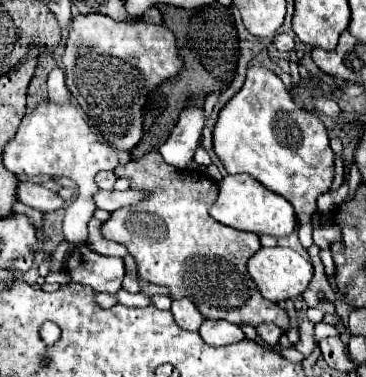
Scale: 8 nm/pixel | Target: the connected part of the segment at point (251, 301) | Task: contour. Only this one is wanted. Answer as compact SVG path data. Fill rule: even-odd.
M151 151L143 155L141 159L131 159L127 165L117 167L115 175L127 177L131 181L131 189L139 187L141 191L151 191L151 199L145 199L143 203L137 203L135 207L121 207L113 211L111 217L101 227L101 233L105 239L111 239L127 247L129 255L137 263L137 273L143 281L169 287L171 299L183 299L183 297L191 299L207 319L225 319L235 325L249 323L253 327L267 321L267 323L275 323L283 331L289 329L289 317L285 309L261 297L245 265L247 259L261 249L259 235L231 229L209 217L209 207L217 199L217 183L207 179L205 173L201 171L191 173L185 169L179 171L171 167L169 163L165 163L165 159L157 151Z

